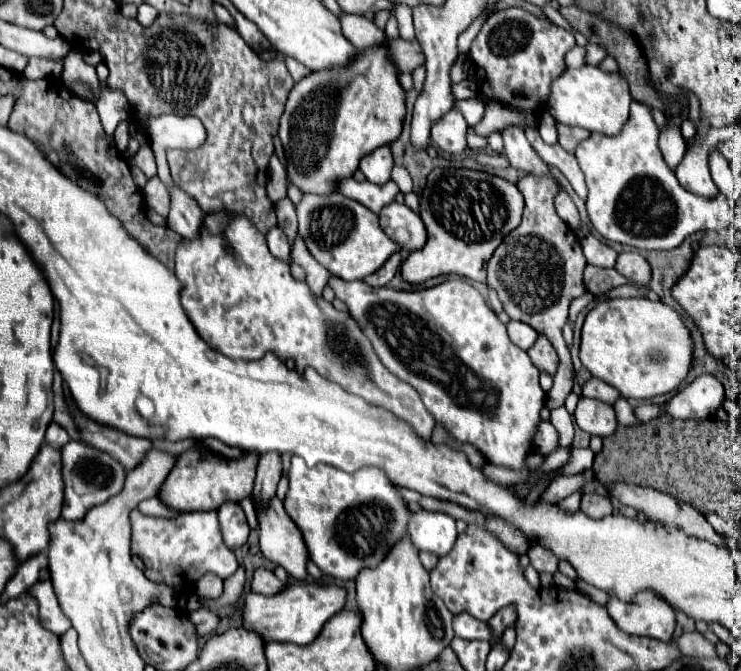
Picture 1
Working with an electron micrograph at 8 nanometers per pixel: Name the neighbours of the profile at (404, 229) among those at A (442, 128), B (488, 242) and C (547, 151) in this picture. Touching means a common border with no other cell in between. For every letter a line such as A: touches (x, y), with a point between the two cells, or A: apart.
A: apart
B: touches (426, 234)
C: apart

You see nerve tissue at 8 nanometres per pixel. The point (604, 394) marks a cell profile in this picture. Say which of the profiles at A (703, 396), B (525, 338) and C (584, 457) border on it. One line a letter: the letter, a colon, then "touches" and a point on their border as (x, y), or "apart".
A: apart
B: apart
C: apart

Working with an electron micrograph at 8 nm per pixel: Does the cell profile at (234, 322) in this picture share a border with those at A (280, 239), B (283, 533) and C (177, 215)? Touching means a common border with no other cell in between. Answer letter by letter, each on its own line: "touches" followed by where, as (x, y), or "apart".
A: touches (272, 254)
B: apart
C: touches (199, 230)

